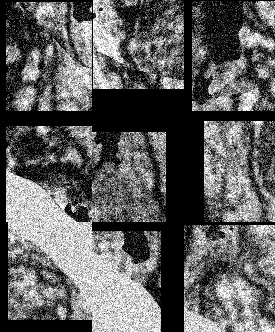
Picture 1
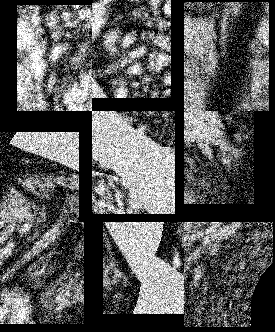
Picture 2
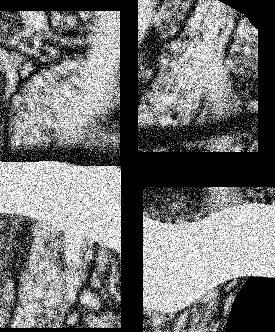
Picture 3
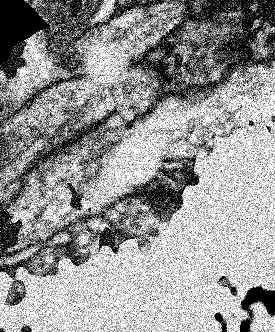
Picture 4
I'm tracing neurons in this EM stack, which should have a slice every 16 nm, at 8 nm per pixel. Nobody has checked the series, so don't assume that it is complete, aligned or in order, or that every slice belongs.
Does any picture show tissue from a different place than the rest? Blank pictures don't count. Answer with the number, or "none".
none

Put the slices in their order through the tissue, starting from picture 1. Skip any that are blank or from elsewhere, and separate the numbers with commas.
1, 4, 3, 2

